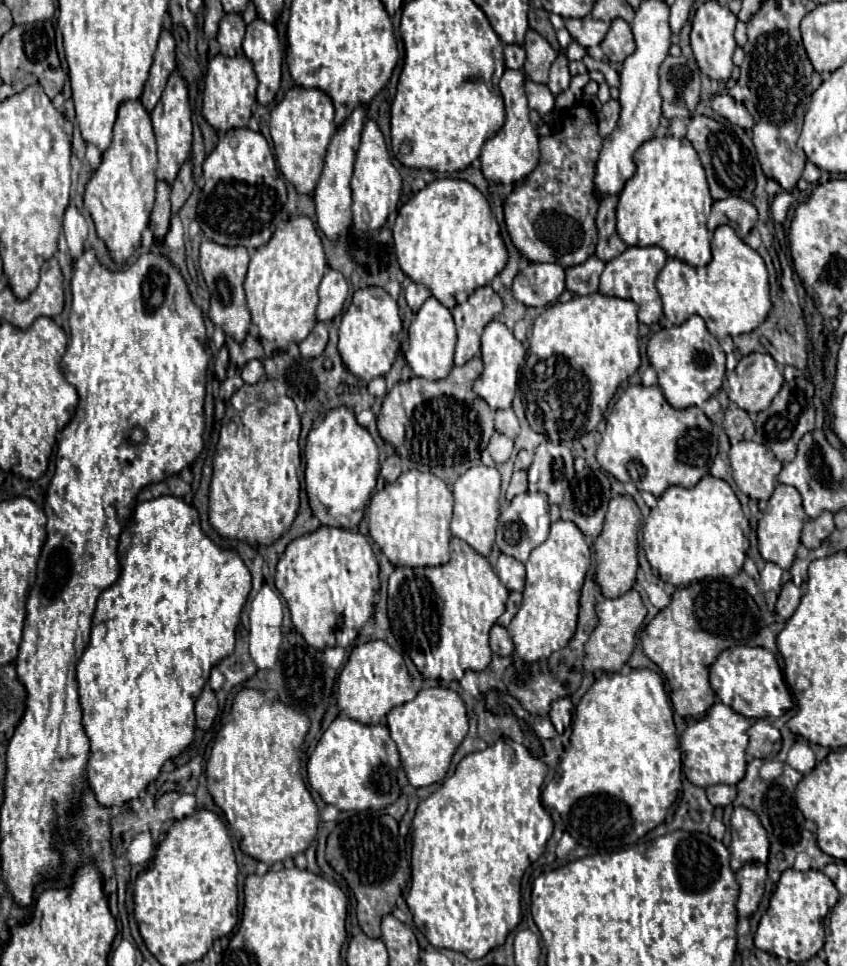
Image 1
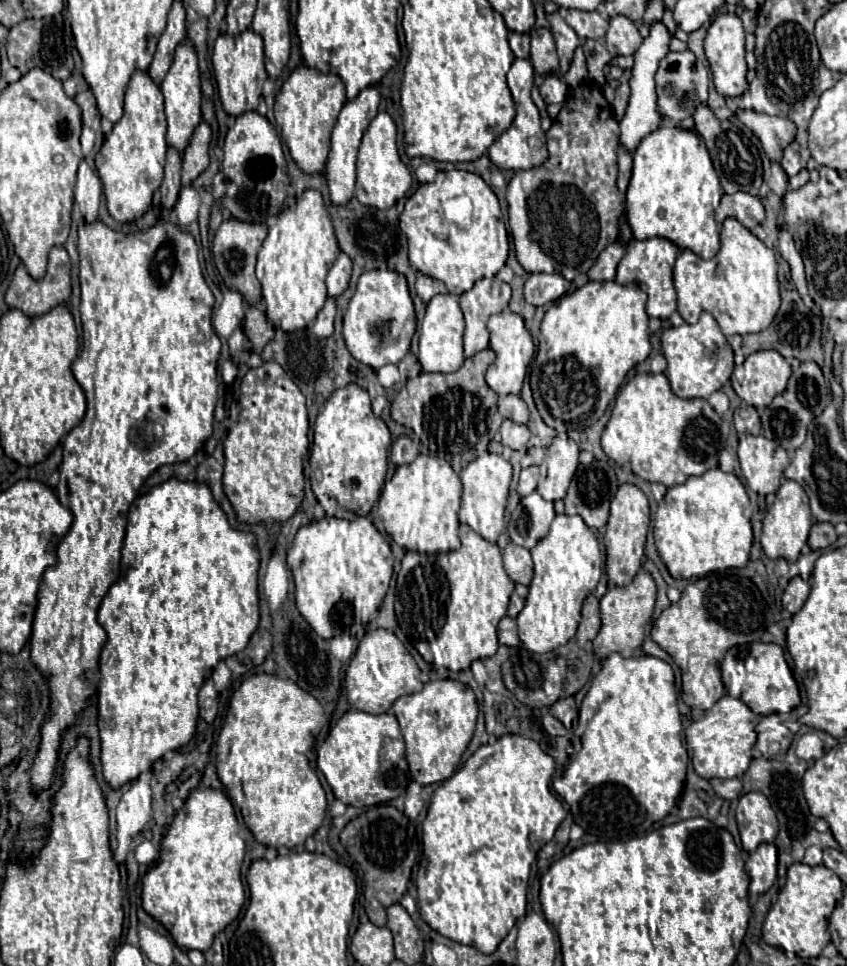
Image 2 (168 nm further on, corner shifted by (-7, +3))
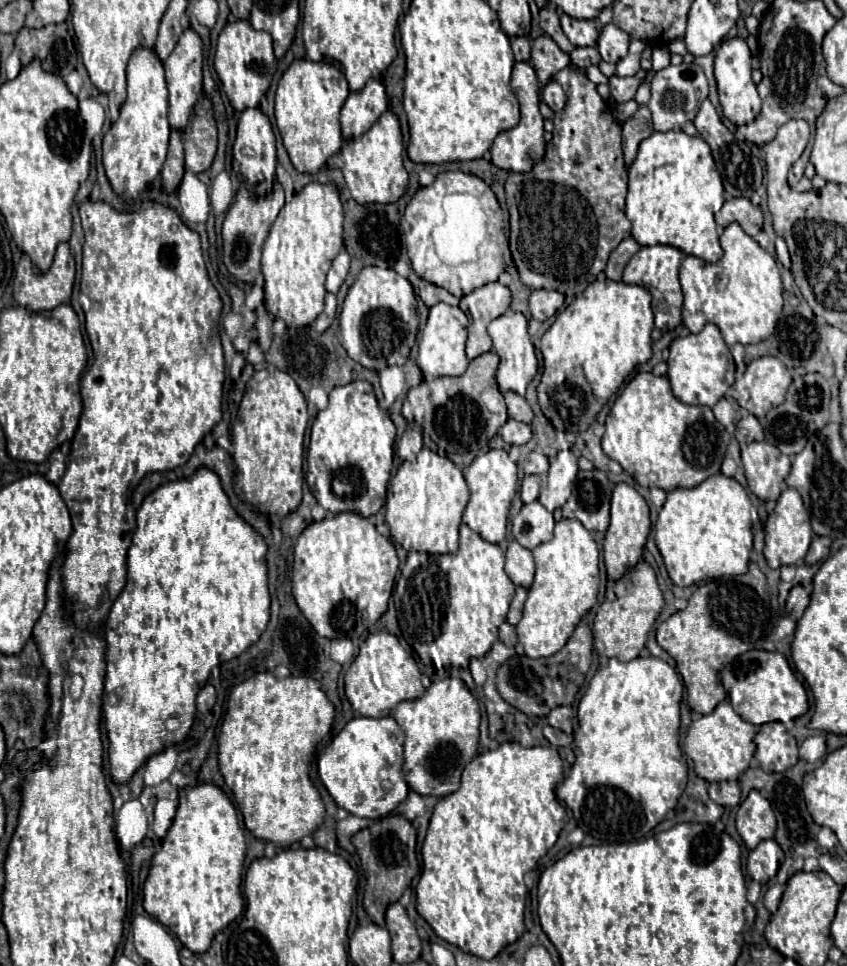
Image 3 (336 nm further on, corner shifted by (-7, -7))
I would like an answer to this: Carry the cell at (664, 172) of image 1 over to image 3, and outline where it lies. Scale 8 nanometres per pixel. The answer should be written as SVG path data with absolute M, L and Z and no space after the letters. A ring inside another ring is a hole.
M682 130L654 132L650 138L642 140L638 156L628 170L628 196L626 196L626 216L632 222L632 236L640 246L670 244L686 254L698 256L706 262L718 262L722 248L718 242L718 230L714 215L724 204L724 186L720 172L716 170L710 146L698 138L688 136Z

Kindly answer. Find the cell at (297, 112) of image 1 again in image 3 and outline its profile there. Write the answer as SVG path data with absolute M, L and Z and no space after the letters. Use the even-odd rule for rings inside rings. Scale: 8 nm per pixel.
M294 60L278 82L276 90L276 126L284 146L298 172L316 174L326 160L342 146L340 108L350 94L344 72L330 62Z

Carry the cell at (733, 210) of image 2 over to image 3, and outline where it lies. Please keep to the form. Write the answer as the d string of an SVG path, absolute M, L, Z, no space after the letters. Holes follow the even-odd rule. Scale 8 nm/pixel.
M728 198L720 208L716 222L722 228L738 222L746 234L756 236L762 230L762 210L754 206L748 198Z

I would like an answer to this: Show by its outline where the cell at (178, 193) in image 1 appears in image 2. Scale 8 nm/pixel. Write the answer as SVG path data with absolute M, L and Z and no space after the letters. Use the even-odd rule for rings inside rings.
M200 122L194 130L190 146L186 148L182 160L182 186L190 186L208 168L208 146L210 146L210 126Z

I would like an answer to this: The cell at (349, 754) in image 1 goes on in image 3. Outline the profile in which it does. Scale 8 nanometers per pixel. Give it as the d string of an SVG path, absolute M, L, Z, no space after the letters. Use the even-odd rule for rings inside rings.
M354 718L318 760L320 780L336 804L360 818L388 816L410 792L404 774L404 732L394 718Z

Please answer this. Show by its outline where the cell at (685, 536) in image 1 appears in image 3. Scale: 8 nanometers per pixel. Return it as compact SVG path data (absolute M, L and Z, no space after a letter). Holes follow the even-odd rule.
M724 474L710 476L696 488L670 490L658 514L654 535L672 582L690 586L710 578L746 574L752 550L750 508L752 502L742 484Z

